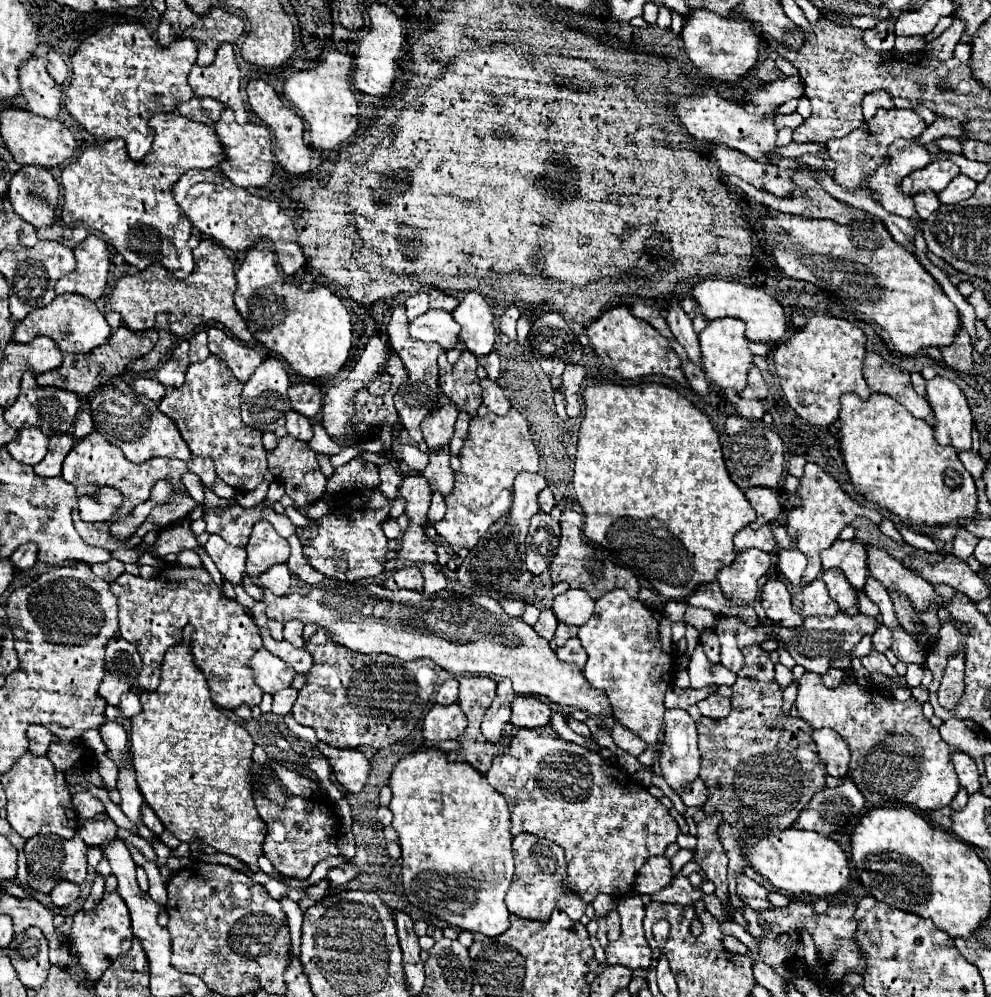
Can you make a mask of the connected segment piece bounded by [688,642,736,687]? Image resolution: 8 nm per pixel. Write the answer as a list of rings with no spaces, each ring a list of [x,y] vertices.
[[[700,642],[696,651],[692,653],[692,659],[690,659],[690,665],[688,665],[688,675],[690,675],[692,687],[708,687],[708,685],[728,685],[728,687],[732,687],[734,681],[736,681],[736,675],[730,673],[728,669],[724,669],[722,663],[712,663],[704,655]]]

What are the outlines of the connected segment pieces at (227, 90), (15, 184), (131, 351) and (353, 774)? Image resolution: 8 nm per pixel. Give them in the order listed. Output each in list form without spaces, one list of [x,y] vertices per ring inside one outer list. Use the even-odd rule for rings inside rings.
[[[222,43],[212,65],[194,65],[188,75],[188,85],[196,97],[214,97],[236,113],[236,123],[248,121],[244,95],[240,91],[240,69],[234,57],[234,45]]]
[[[20,167],[16,175],[12,175],[6,195],[14,211],[34,227],[54,223],[54,209],[58,205],[60,187],[46,167]]]
[[[120,325],[118,329],[112,331],[112,335],[106,343],[102,343],[100,347],[94,347],[90,353],[84,353],[84,355],[64,355],[64,361],[62,361],[60,367],[36,375],[36,381],[44,387],[50,385],[50,387],[72,391],[76,395],[88,395],[98,385],[110,381],[114,375],[120,375],[132,361],[136,361],[138,357],[152,351],[156,341],[158,341],[156,329],[148,329],[146,335],[144,335],[144,333],[134,333],[128,327]]]
[[[328,745],[322,747],[322,753],[328,757],[338,783],[350,791],[358,793],[366,785],[366,777],[370,771],[370,763],[362,751],[356,749],[332,749]]]

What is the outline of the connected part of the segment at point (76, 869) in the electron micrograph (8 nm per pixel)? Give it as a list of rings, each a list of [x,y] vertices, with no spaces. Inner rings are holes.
[[[40,835],[40,837],[28,839],[24,847],[24,855],[28,859],[28,885],[44,893],[50,893],[50,889],[60,881],[72,881],[82,885],[86,881],[86,871],[88,871],[86,851],[88,851],[88,845],[78,835],[74,835],[72,839],[62,839],[56,835],[52,837]]]

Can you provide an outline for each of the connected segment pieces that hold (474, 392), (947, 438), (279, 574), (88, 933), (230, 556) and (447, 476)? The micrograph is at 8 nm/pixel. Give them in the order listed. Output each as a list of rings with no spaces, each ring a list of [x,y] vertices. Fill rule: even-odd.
[[[462,349],[462,357],[454,365],[454,371],[440,375],[442,393],[448,395],[454,405],[466,411],[470,417],[476,417],[476,411],[482,405],[480,377],[476,375],[476,367],[476,357],[468,349]]]
[[[936,375],[926,383],[926,399],[936,417],[936,441],[940,445],[952,445],[958,451],[970,449],[972,439],[972,413],[962,389],[946,377]]]
[[[286,563],[270,567],[264,575],[260,575],[258,585],[270,589],[274,595],[286,595],[290,591],[290,585],[292,585],[292,573],[290,573]]]
[[[108,893],[96,905],[92,915],[82,915],[80,911],[74,915],[74,927],[70,929],[70,943],[72,951],[80,957],[82,967],[88,971],[90,981],[98,981],[102,973],[110,967],[114,959],[126,953],[132,945],[132,927],[130,927],[130,913],[124,899],[118,893]]]
[[[210,535],[210,539],[204,545],[206,553],[212,557],[224,579],[228,579],[232,585],[242,583],[244,575],[244,563],[246,563],[247,552],[244,547],[232,547],[220,535]]]
[[[442,449],[438,453],[430,453],[428,467],[424,469],[422,475],[428,479],[430,489],[434,493],[440,493],[442,497],[450,495],[450,491],[454,487],[454,471],[450,467],[450,453],[448,453],[448,449]]]

